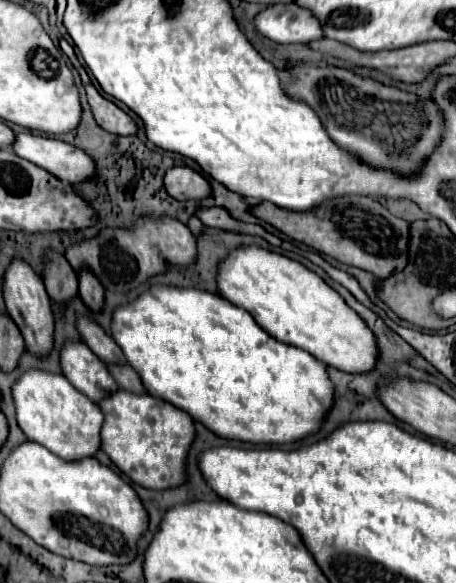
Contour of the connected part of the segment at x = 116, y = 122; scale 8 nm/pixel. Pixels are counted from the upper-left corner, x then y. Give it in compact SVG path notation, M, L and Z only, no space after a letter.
M71 56L71 62L73 62L73 66L79 70L79 74L81 74L83 86L85 86L85 90L87 90L87 100L89 100L89 106L91 106L91 110L93 110L93 116L95 116L97 124L99 124L103 130L107 130L107 132L111 132L111 134L117 134L117 136L133 136L133 134L137 134L137 124L135 124L135 120L133 120L127 112L123 112L117 104L113 104L111 100L105 100L105 98L95 90L95 86L91 84L87 72L83 70L83 66L77 62L75 56Z

